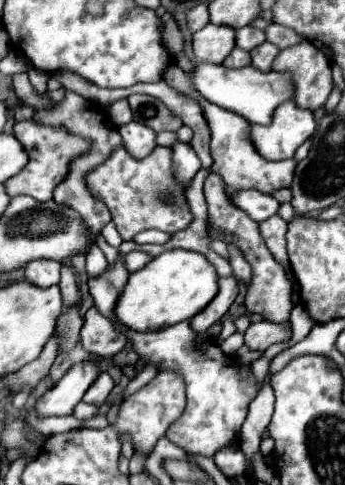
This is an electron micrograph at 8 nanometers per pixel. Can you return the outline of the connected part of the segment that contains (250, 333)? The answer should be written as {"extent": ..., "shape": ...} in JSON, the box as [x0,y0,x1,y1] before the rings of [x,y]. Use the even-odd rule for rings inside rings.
{"extent":[245,323,291,351],"shape":[[[251,323],[245,331],[245,345],[251,351],[265,351],[275,343],[287,343],[291,339],[291,325],[287,323]]]}

